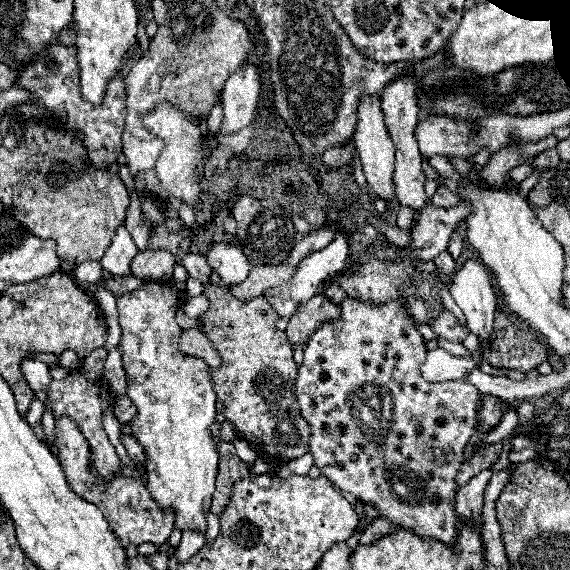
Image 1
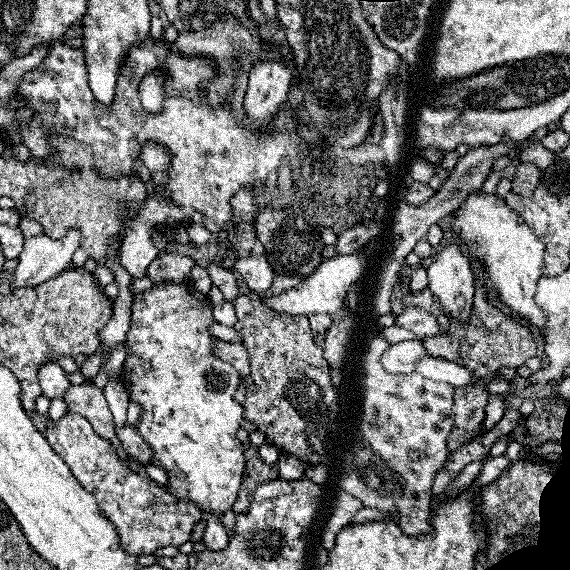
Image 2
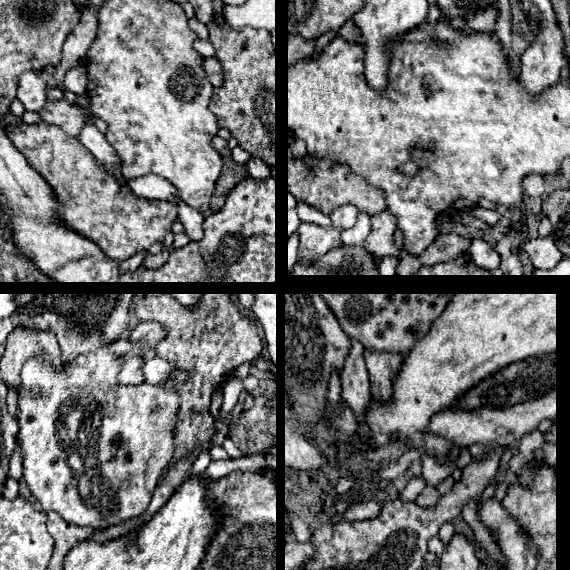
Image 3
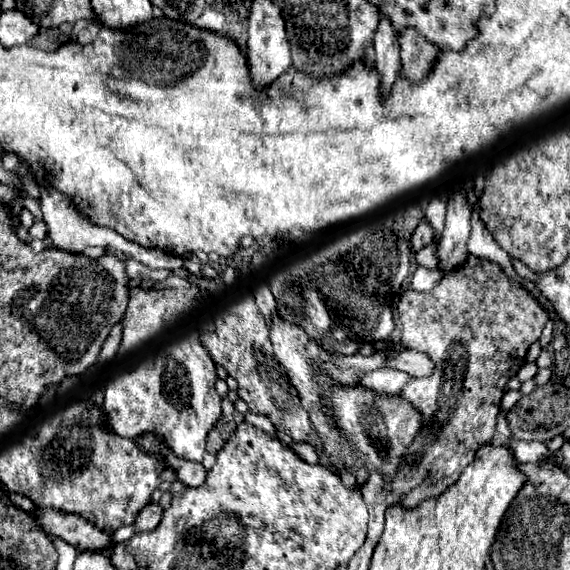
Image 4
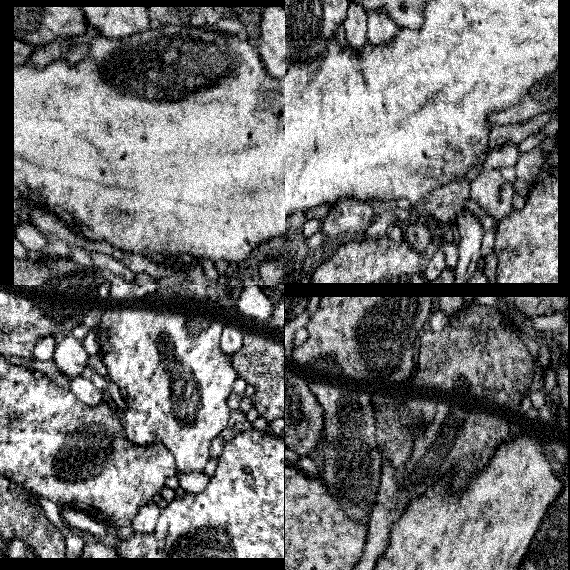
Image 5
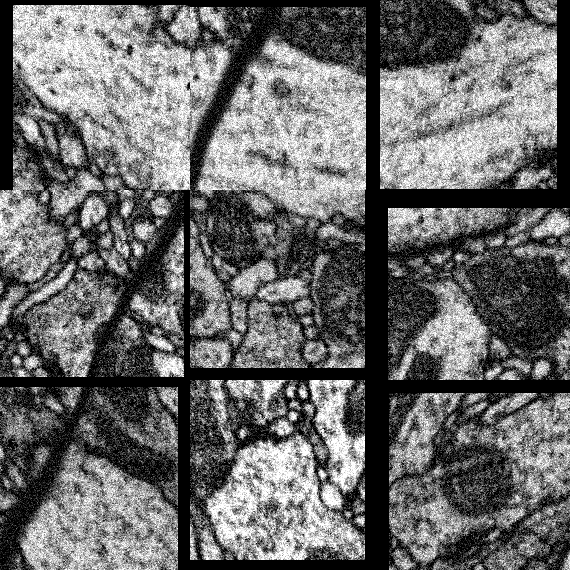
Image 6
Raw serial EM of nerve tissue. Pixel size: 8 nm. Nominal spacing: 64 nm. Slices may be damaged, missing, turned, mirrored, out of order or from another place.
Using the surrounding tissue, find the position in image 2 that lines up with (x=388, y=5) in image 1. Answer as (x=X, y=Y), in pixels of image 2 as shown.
(x=416, y=13)

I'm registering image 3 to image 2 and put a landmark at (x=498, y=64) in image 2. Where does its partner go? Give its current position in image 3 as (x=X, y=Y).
(x=505, y=360)

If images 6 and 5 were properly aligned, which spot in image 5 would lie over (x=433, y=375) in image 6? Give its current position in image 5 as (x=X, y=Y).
(x=148, y=339)

